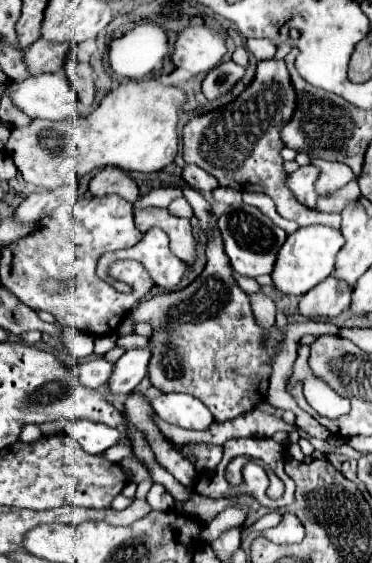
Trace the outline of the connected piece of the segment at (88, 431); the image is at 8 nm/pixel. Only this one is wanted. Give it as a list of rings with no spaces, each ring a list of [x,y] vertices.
[[[73,420],[71,438],[75,438],[85,452],[103,454],[107,448],[119,444],[121,432],[117,428],[109,428],[107,424],[101,424],[101,422]]]

